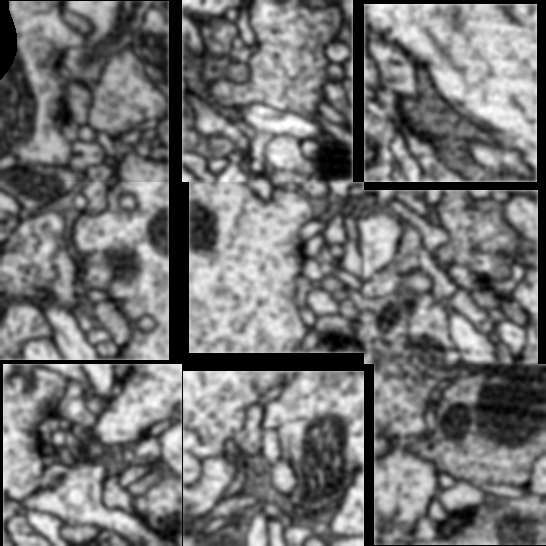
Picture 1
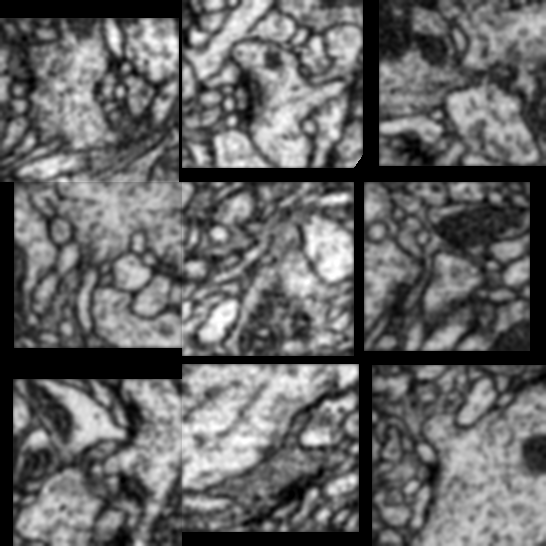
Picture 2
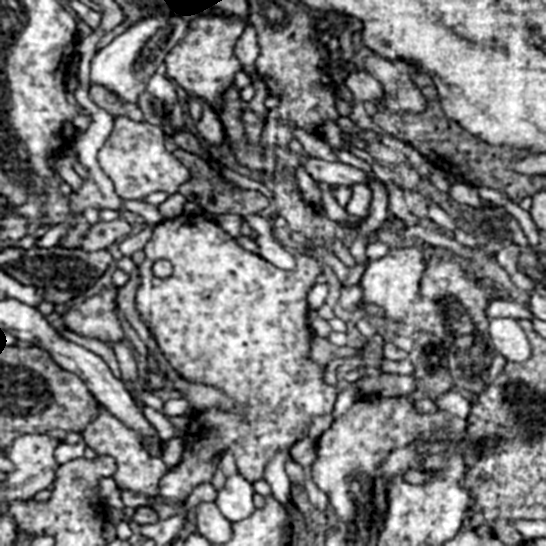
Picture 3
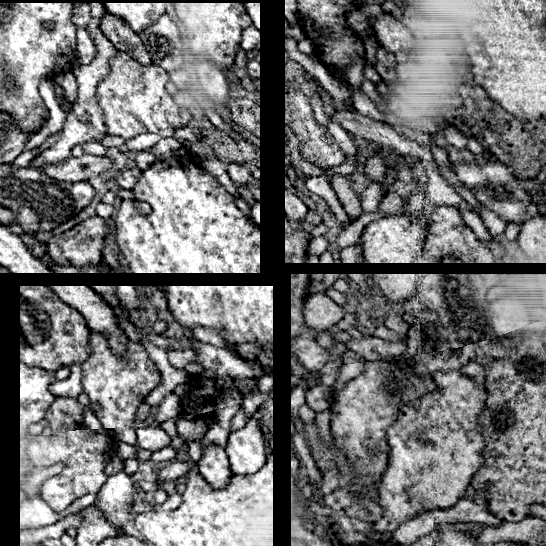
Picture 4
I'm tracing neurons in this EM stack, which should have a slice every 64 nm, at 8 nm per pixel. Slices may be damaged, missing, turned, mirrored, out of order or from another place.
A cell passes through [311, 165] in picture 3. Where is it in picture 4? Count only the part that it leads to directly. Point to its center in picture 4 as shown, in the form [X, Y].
[383, 134]

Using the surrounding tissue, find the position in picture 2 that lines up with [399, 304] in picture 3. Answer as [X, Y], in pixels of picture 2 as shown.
[332, 277]

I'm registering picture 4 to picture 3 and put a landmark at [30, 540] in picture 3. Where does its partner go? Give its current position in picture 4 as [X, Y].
[38, 466]

